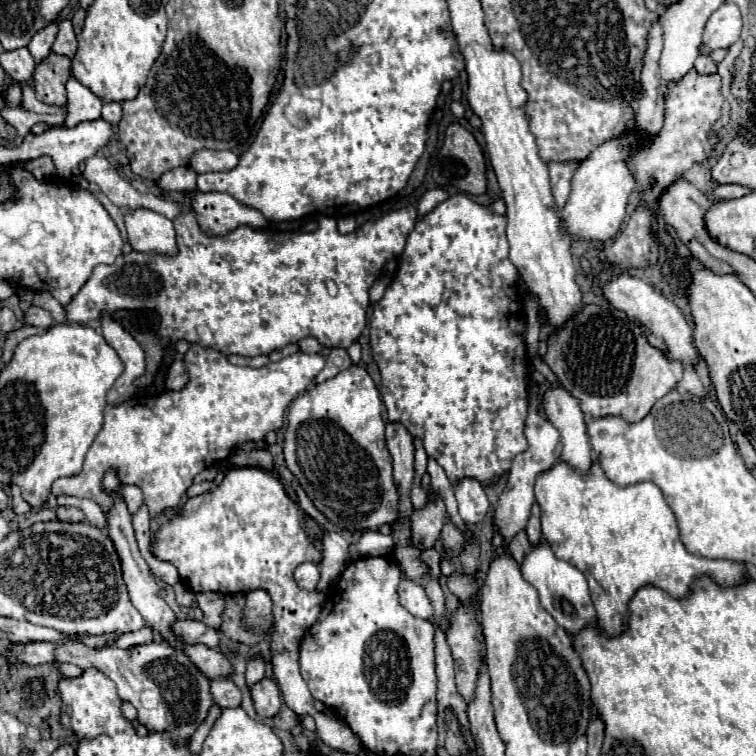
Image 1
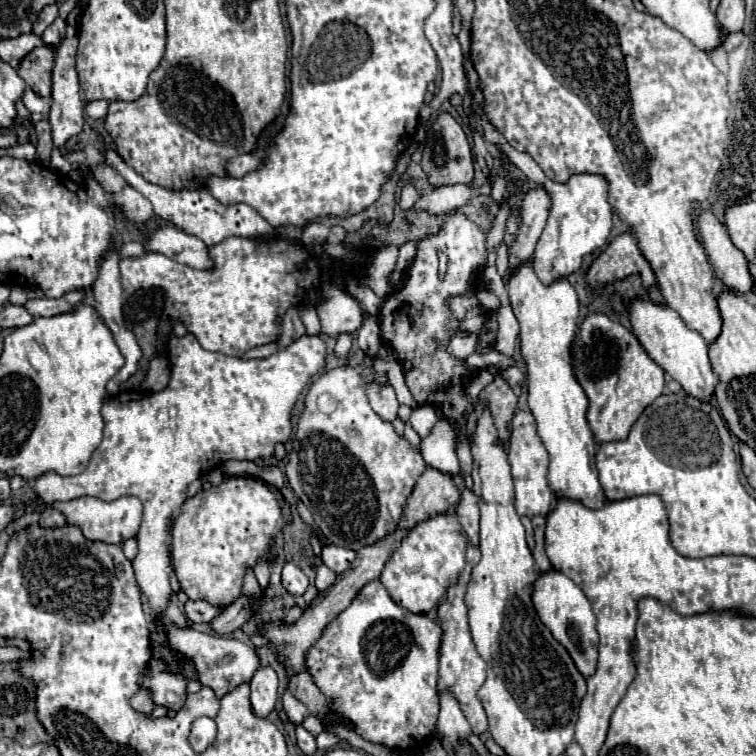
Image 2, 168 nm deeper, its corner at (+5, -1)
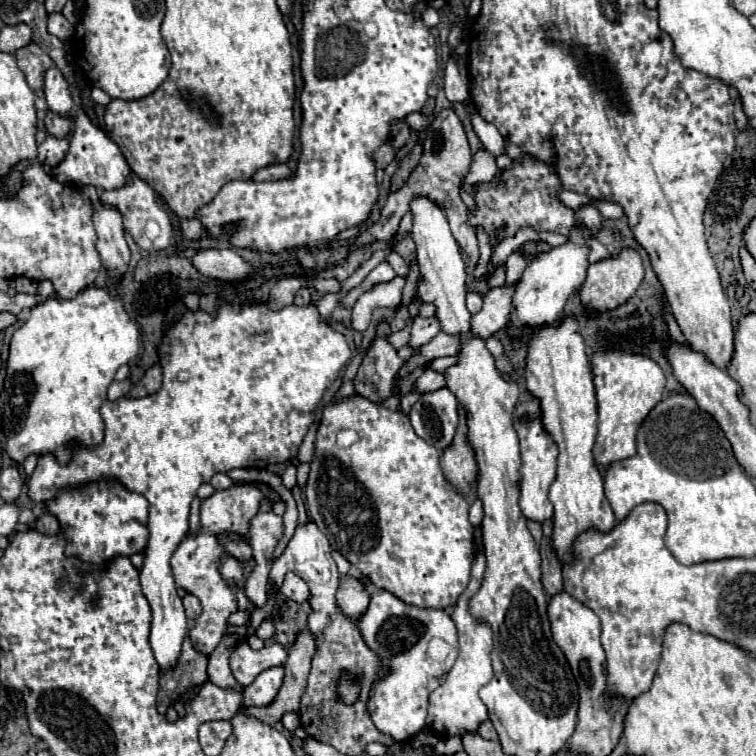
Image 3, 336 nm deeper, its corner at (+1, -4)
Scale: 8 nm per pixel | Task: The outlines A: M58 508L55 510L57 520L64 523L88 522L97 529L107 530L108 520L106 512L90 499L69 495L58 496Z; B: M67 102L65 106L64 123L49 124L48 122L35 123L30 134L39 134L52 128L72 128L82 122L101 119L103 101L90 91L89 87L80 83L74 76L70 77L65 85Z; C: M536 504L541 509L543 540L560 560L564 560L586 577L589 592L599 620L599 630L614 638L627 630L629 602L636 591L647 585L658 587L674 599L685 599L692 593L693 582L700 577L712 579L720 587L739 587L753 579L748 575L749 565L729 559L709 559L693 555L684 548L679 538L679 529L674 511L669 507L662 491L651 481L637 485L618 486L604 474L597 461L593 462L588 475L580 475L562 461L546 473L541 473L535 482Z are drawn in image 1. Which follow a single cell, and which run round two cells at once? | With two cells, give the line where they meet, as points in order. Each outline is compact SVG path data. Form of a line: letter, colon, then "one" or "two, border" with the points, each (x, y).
A: two, border (59, 506), (75, 506), (84, 515), (85, 521)
B: one
C: one

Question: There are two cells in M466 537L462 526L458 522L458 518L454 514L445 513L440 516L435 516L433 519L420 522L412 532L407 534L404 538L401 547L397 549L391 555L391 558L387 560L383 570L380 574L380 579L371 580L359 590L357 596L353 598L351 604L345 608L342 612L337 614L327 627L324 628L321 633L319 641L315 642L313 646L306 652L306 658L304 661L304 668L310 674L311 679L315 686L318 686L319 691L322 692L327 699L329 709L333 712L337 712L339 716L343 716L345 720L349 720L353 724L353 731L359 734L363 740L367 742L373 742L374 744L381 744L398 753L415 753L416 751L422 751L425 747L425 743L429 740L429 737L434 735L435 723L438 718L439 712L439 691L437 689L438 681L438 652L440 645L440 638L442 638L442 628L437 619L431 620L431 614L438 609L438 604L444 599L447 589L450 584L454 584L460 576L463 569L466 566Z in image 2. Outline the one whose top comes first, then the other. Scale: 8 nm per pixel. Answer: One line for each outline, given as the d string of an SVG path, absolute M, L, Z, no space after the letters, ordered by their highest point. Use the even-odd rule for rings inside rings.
M445 513L420 522L387 560L380 582L398 606L413 614L431 615L438 609L449 585L454 584L465 569L466 541L464 530L454 514Z
M380 579L371 580L307 650L304 668L324 694L329 709L349 720L363 740L398 753L415 753L434 735L442 628L431 617L398 606Z

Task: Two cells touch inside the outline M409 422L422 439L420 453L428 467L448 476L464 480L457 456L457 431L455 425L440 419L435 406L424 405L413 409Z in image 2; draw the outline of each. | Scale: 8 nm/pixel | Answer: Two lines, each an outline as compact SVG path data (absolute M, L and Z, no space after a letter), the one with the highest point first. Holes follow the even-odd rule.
M431 405L413 409L410 417L411 426L413 426L413 430L417 432L421 439L428 438L428 435L431 435L436 422L440 419L437 408Z
M439 419L428 438L420 441L420 453L428 467L435 468L448 476L464 480L457 456L457 431L455 425Z

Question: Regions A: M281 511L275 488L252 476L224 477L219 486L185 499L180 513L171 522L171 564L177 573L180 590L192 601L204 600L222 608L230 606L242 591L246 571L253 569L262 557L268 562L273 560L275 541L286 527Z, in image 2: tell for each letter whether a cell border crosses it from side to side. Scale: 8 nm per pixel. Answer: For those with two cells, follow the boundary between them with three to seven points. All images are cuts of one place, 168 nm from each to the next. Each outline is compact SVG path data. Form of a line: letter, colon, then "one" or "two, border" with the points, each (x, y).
A: one

